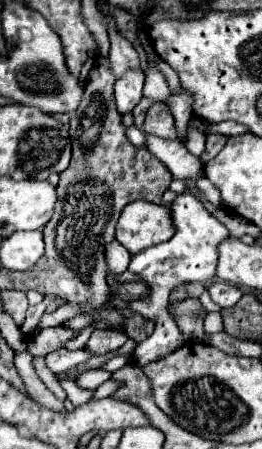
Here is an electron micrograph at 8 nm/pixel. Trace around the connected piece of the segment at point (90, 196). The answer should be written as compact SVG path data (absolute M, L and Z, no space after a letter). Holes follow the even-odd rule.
M101 55L95 63L95 67L89 73L87 87L83 101L79 109L71 115L71 141L73 141L73 157L69 167L61 173L57 189L57 203L55 203L55 213L51 221L45 225L43 235L45 235L45 251L55 251L45 253L45 265L39 265L39 291L41 293L55 293L59 297L65 297L69 303L83 303L85 313L97 311L105 305L109 299L109 289L105 283L107 275L107 261L105 261L105 245L107 241L115 239L115 223L123 211L123 207L131 201L151 201L151 203L161 203L163 191L169 187L173 181L171 171L145 147L135 147L127 137L125 129L121 127L121 115L115 109L115 97L113 97L113 77L109 69L109 57ZM55 235L71 235L71 265L67 259L67 245L57 239L47 239Z

